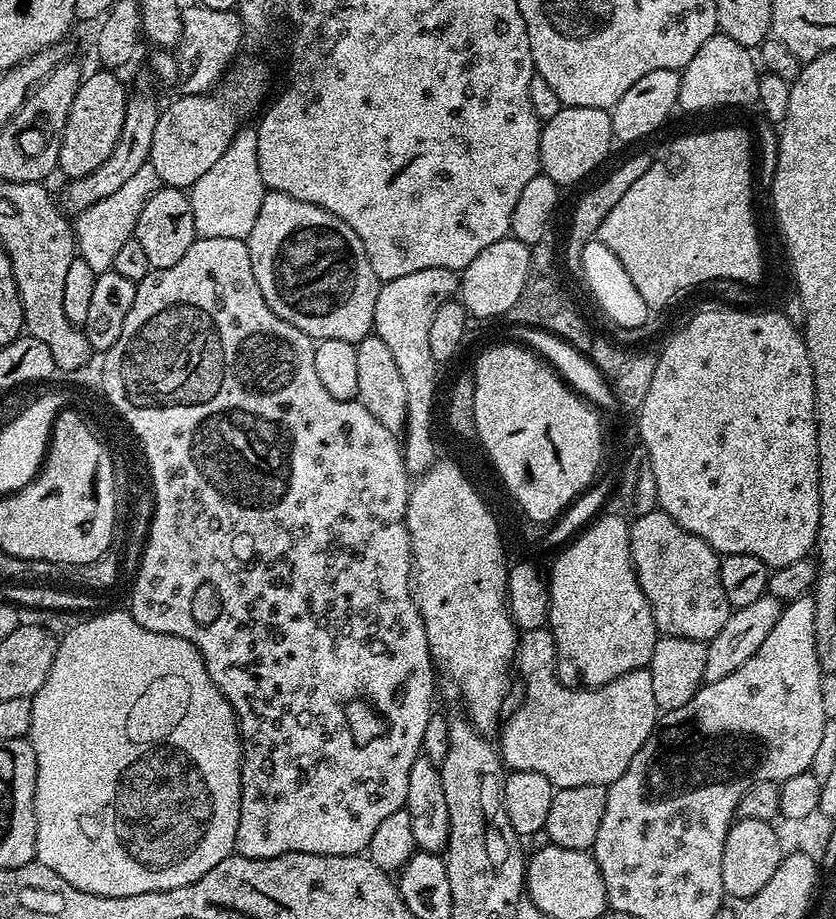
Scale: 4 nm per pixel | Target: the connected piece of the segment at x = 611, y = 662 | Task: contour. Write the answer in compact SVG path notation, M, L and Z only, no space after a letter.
M605 514L597 515L571 543L561 547L559 551L555 553L557 556L556 561L552 564L552 576L550 572L550 575L547 577L550 606L548 607L548 622L546 627L552 632L554 646L556 647L556 676L567 688L597 688L606 682L614 682L614 678L618 678L622 674L630 674L639 668L648 668L651 662L651 655L654 654L654 646L658 637L654 614L650 610L650 602L646 598L646 594L642 594L642 586L638 582L636 568L632 564L629 521L620 514L617 514L618 516L604 515Z

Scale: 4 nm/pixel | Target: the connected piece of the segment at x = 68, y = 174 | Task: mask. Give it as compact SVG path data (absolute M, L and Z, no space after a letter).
M112 70L92 72L81 79L78 94L70 108L70 118L66 118L64 133L58 150L58 172L68 180L77 180L86 174L94 174L114 154L118 136L122 134L122 124L126 118L126 106L130 95L126 84L119 80Z

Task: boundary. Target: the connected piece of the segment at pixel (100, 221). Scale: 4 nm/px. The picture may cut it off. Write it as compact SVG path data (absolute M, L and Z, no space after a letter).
M150 162L143 164L119 190L114 190L114 194L102 198L102 202L94 202L94 206L75 217L74 231L78 255L90 265L90 270L98 274L112 271L118 249L135 237L138 214L142 214L142 206L160 187L162 181L158 170L154 170Z

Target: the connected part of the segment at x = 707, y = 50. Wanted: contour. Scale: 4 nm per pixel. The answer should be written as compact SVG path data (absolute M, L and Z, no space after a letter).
M717 34L702 42L702 50L690 58L680 77L681 109L704 112L707 108L724 108L727 104L748 104L756 100L761 73L753 53L734 38Z

